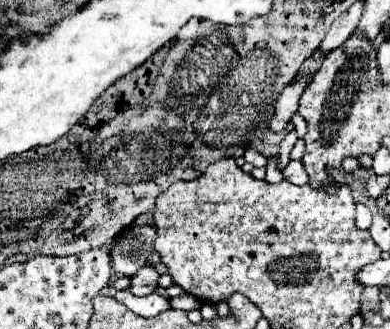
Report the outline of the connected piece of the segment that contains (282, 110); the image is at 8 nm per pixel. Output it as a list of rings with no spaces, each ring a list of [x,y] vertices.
[[[302,80],[302,82],[296,82],[296,84],[288,84],[284,88],[284,92],[280,94],[280,98],[276,102],[276,112],[274,112],[268,128],[273,132],[285,130],[290,118],[292,118],[292,114],[298,108],[298,100],[300,100],[300,96],[302,96],[306,86],[308,86],[308,80]]]

